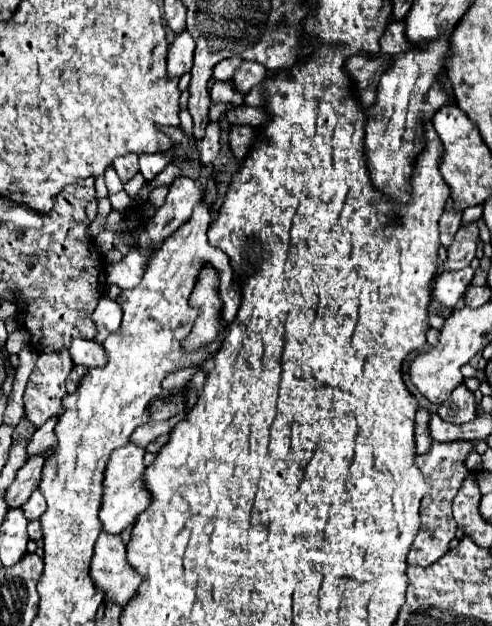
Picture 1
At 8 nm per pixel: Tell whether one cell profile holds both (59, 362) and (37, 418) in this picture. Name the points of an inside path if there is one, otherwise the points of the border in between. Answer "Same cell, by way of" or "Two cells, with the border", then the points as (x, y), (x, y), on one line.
Same cell, by way of (34, 412)

